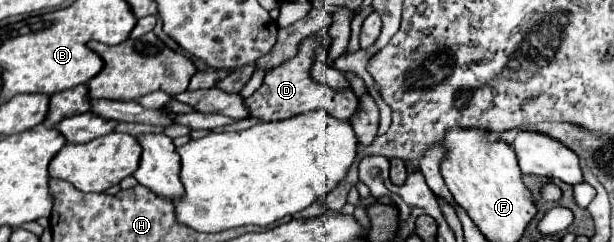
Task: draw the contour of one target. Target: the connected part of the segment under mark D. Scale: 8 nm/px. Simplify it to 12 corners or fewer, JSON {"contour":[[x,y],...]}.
{"contour":[[307,35],[295,57],[273,67],[247,99],[263,121],[325,109],[347,119],[357,109],[351,87],[313,81],[319,47],[331,37]]}

